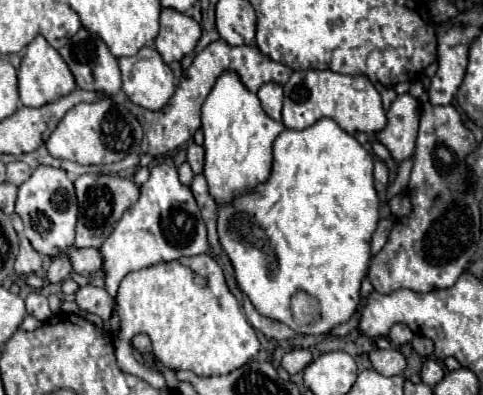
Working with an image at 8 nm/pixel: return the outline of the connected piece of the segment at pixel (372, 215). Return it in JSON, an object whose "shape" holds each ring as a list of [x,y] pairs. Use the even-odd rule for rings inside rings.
{"shape":[[[323,117],[303,131],[285,129],[275,139],[271,177],[241,201],[235,199],[229,205],[221,205],[217,213],[217,231],[233,265],[239,289],[261,315],[281,321],[297,333],[323,335],[347,323],[357,309],[361,283],[371,263],[371,237],[377,229],[377,221],[379,197],[373,187],[373,157],[333,119]],[[299,289],[305,289],[321,305],[319,321],[311,325],[297,325],[291,317],[291,297]]]}

